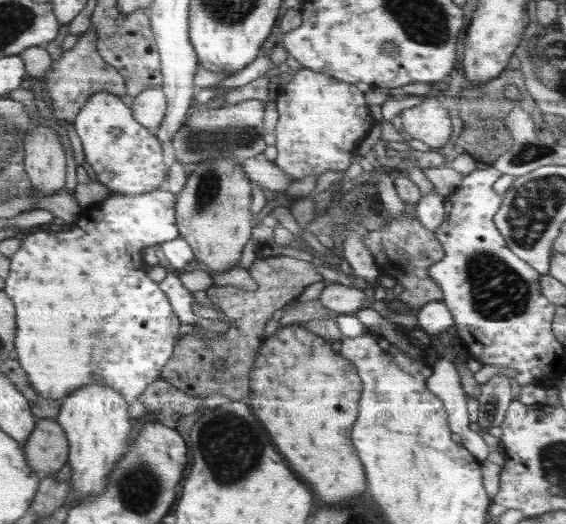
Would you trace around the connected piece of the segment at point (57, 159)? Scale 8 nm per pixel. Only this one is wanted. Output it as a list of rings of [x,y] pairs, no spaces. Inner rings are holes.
[[[38,123],[38,129],[34,129],[26,137],[26,173],[29,173],[30,181],[33,182],[37,196],[54,196],[64,187],[64,179],[66,179],[66,157],[64,157],[64,149],[60,145],[60,140],[60,135],[56,135],[54,129],[43,126],[40,123]]]

